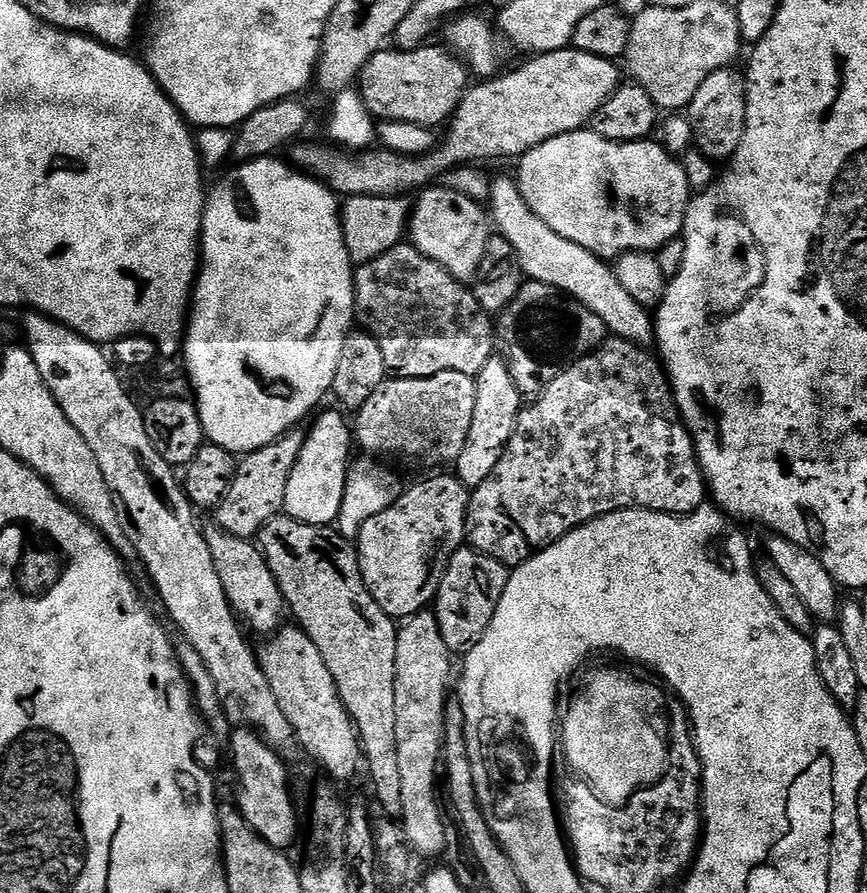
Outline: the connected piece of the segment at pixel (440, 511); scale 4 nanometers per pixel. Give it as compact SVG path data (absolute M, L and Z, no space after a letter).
M455 474L449 476L432 476L429 480L420 480L412 489L401 491L396 497L396 501L386 510L382 510L382 514L374 514L374 518L370 518L362 526L359 536L356 537L354 543L356 553L360 559L360 569L362 570L362 578L366 582L366 586L370 590L370 594L374 598L374 602L378 602L378 606L382 606L382 610L386 610L386 614L393 618L407 618L413 616L416 612L425 611L435 601L438 594L438 586L442 582L442 578L446 574L446 566L450 562L452 555L461 548L465 543L466 533L468 530L468 501L470 499L470 490L460 481L460 477Z

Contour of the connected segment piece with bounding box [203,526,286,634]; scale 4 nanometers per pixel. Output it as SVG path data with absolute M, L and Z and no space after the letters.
M218 526L211 527L203 529L210 546L210 558L214 558L218 578L222 578L222 586L237 617L256 632L275 633L281 627L280 619L286 616L286 605L278 590L278 582L274 582L274 574L270 574L270 566L265 562L263 552L252 540L243 540L234 534L223 532Z

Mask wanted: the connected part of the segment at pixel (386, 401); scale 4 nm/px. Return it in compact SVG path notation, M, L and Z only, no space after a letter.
M443 372L426 378L389 378L355 413L355 443L376 458L397 456L420 464L451 465L468 441L475 401L476 381L466 374Z

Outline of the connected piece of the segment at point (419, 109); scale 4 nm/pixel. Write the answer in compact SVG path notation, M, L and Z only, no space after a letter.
M447 47L409 48L407 50L381 50L366 62L366 66L360 71L358 81L358 99L366 106L366 110L377 121L393 120L394 122L414 122L414 126L439 129L451 121L456 113L456 107L462 102L464 93L470 87L470 73L463 63Z

